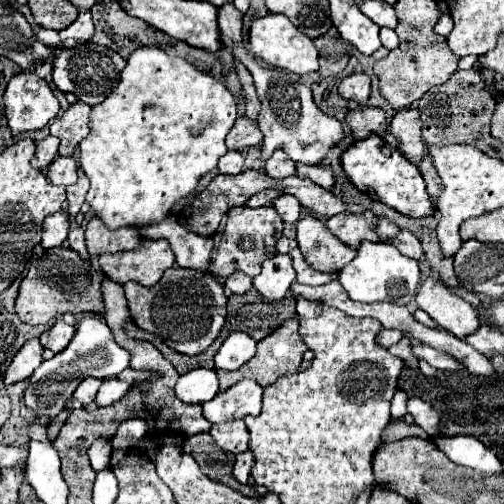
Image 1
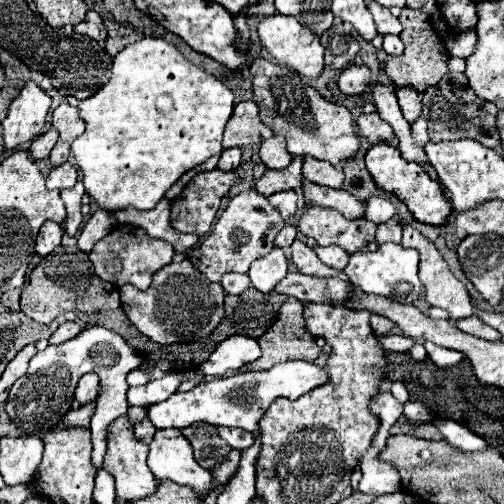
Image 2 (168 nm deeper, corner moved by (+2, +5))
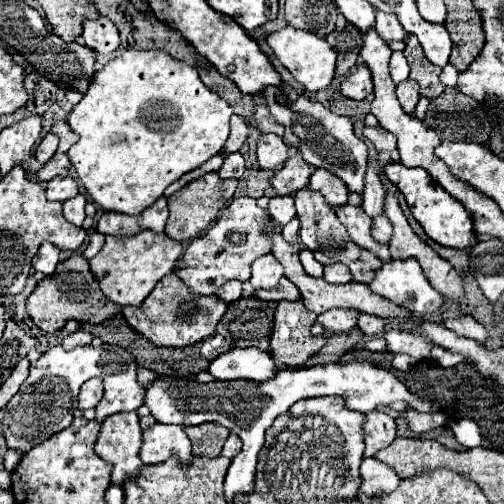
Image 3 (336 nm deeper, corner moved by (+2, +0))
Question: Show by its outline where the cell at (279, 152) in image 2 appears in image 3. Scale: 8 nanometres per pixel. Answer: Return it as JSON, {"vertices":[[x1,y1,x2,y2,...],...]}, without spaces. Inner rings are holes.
{"vertices":[[260,134,256,154,258,154,260,168,274,170,274,172,280,170,280,166,290,158,288,146,276,134]]}

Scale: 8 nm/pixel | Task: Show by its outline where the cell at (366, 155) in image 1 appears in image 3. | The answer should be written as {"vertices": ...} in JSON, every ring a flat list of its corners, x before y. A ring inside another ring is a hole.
{"vertices":[[390,162,384,166,384,174,404,194,412,216,434,242,450,248,468,248,476,244,472,218,468,218,464,206,460,206,460,202,456,202,448,192,444,192,434,178,428,178,428,172,424,172,422,168,406,168,400,162]]}

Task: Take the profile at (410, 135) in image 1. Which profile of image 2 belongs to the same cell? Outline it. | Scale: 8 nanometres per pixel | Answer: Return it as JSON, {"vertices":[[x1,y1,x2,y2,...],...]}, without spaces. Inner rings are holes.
{"vertices":[[412,87,396,89,396,95,398,95,398,103,400,103,400,109,402,109,404,117,406,117,410,123,414,123,414,121,420,117,420,111,422,111,420,95,418,95]]}

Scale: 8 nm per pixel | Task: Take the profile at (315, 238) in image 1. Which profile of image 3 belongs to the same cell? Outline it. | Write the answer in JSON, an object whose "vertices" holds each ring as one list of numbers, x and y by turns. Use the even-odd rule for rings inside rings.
{"vertices":[[336,262,336,264,324,266,324,280,332,282,332,284,346,284,346,282,352,282,352,274,350,274,348,266]]}

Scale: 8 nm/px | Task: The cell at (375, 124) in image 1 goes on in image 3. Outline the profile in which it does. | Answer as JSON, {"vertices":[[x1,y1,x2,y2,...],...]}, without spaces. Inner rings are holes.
{"vertices":[[366,126,366,128,362,130,362,134,364,134,364,138,366,138,368,142,374,144,374,148,376,148,378,152,392,152,392,150,396,150,396,136,390,134,388,130,380,128,380,126,376,126,376,128,368,128,368,126]]}

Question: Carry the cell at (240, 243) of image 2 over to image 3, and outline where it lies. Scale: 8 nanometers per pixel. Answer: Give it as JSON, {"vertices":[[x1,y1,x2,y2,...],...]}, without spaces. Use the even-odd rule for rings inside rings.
{"vertices":[[234,198,212,228,188,244,186,252,178,258,174,272,196,294,214,294,228,280,248,280,250,264,272,250,272,234,268,232,270,222,272,218,254,198]]}

